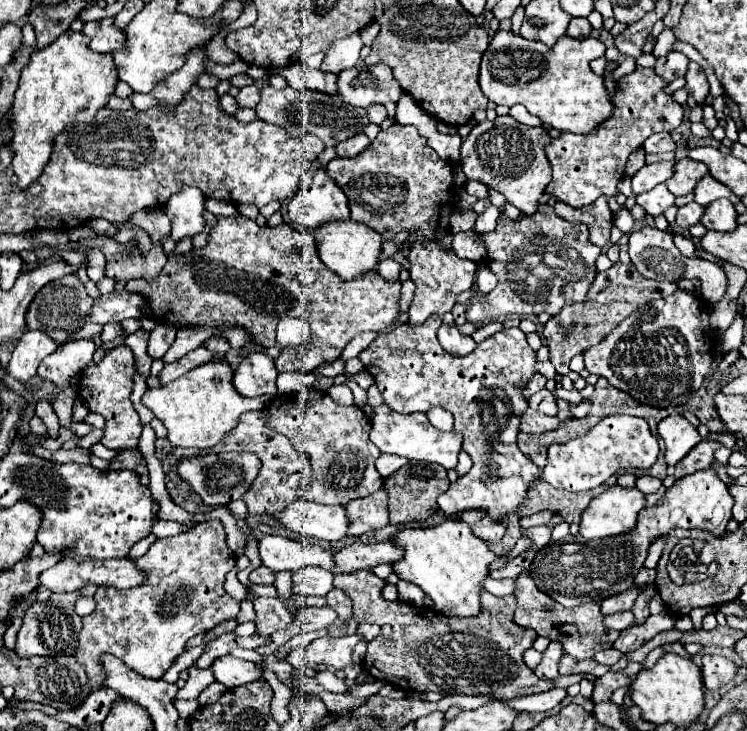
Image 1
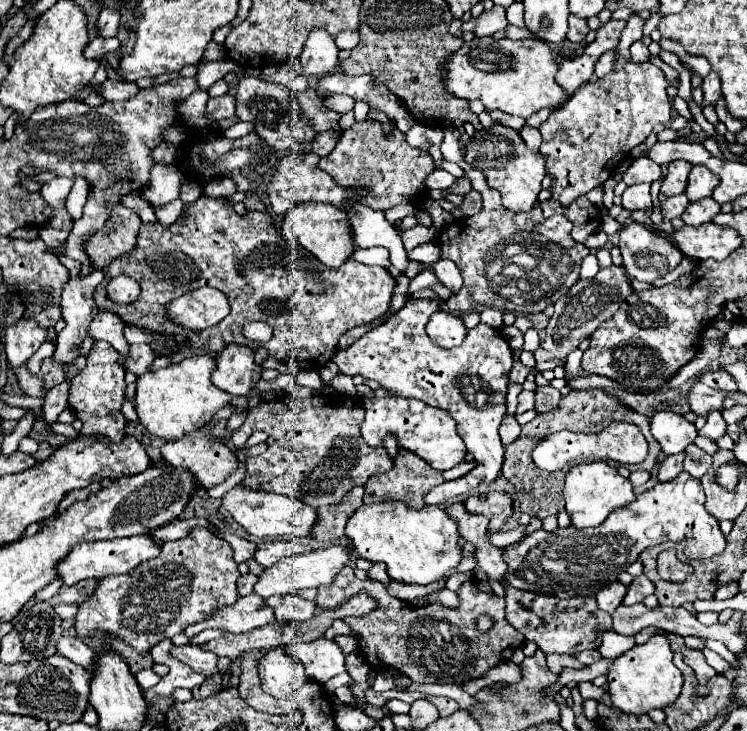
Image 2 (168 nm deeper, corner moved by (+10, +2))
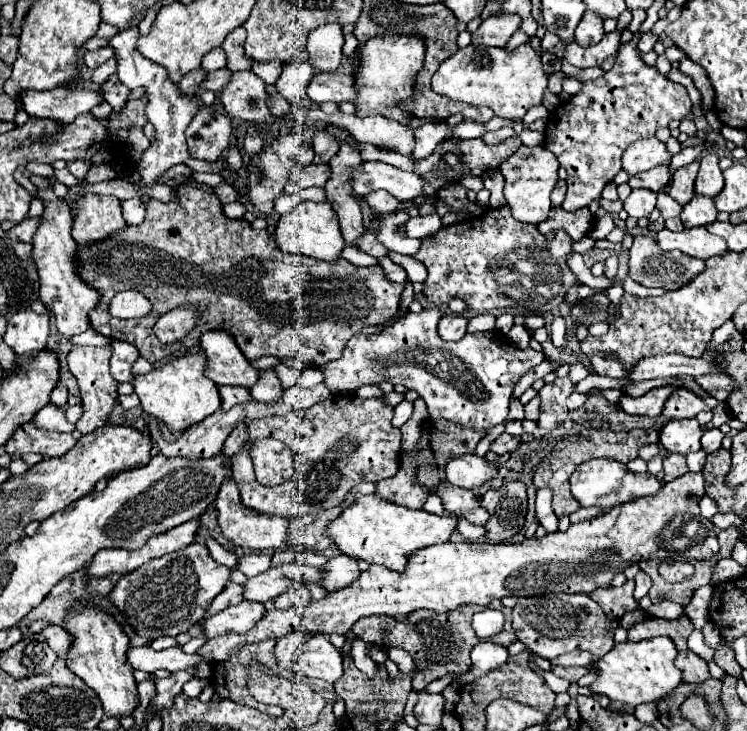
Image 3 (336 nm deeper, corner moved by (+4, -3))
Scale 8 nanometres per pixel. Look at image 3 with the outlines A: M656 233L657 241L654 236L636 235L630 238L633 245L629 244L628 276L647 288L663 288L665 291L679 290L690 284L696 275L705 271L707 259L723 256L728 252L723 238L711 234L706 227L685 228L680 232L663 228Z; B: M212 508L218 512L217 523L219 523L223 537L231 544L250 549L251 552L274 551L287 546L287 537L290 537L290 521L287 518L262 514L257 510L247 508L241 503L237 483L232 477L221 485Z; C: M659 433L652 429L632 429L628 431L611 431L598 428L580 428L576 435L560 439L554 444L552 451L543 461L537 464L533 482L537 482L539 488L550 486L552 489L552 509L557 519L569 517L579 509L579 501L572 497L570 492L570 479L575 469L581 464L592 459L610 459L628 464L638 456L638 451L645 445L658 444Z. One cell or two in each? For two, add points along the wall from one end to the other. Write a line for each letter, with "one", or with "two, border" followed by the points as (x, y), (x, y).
A: two, border (656, 241), (663, 249), (678, 249), (688, 255), (701, 257), (705, 261)
B: one
C: one

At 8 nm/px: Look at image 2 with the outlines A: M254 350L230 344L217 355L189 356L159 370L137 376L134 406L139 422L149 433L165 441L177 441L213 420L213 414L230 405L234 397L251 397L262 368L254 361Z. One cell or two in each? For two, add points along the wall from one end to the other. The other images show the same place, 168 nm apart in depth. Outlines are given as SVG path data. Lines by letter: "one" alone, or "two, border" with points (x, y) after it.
A: two, border (215, 355), (215, 366), (210, 375), (210, 380), (217, 387), (228, 392), (232, 397)

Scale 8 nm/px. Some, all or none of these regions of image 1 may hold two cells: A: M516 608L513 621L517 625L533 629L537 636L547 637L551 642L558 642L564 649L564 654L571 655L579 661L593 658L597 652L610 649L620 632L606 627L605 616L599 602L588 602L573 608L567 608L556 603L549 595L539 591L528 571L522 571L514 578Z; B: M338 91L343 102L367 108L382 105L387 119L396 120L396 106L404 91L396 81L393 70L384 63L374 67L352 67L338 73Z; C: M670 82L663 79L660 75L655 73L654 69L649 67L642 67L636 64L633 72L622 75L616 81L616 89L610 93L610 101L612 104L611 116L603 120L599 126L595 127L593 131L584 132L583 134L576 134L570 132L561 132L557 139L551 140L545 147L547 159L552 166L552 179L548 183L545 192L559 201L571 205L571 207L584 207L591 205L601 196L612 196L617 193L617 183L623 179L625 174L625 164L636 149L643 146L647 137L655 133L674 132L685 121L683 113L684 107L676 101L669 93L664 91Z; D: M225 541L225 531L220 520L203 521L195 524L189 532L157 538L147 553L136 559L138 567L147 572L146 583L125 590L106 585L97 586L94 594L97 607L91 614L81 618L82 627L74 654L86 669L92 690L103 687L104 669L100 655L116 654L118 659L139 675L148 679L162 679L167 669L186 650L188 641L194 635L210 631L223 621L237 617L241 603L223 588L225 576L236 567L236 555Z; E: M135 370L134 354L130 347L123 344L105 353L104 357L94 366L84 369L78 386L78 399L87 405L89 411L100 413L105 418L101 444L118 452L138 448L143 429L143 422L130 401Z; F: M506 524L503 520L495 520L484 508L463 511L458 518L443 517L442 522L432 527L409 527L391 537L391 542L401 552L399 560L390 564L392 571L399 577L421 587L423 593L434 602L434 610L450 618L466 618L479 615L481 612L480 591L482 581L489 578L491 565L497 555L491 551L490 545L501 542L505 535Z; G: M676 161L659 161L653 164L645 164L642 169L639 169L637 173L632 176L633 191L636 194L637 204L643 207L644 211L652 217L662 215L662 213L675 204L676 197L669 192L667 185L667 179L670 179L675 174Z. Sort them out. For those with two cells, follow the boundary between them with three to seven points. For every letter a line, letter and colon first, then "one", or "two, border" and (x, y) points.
A: one
B: one
C: one
D: one
E: one
F: two, border (459, 516), (473, 531), (489, 545)
G: two, border (663, 183), (656, 184), (650, 189), (636, 194)

